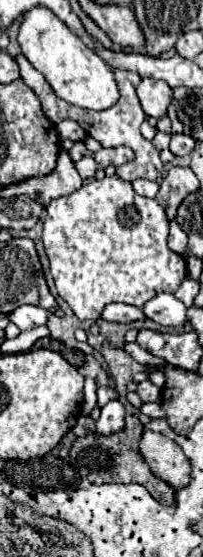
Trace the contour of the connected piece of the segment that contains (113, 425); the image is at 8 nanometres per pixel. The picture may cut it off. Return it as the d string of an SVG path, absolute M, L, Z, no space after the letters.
M111 400L107 406L101 408L101 416L99 420L95 422L97 426L97 434L115 434L123 428L123 422L125 422L125 406L119 402L119 400Z

